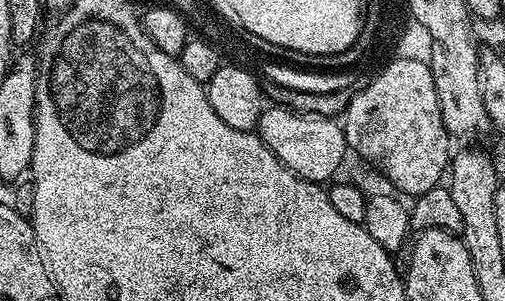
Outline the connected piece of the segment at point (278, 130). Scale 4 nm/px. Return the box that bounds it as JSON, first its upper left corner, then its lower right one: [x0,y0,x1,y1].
[258,106,349,182]

